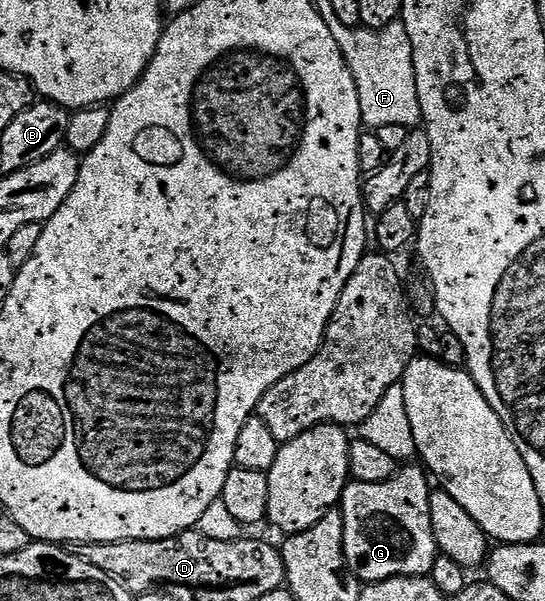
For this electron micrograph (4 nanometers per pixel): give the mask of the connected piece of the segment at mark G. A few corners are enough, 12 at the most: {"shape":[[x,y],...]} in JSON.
{"shape":[[422,466],[348,482],[345,561],[360,584],[430,576],[440,549]]}

